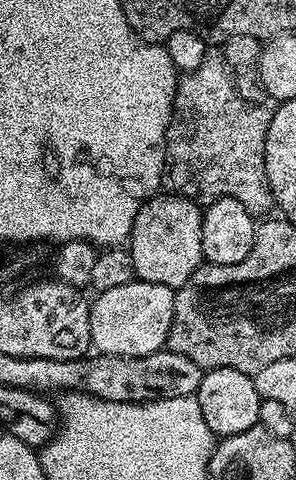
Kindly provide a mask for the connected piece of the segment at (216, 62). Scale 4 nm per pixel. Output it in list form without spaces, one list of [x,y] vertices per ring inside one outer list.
[[[208,51],[197,70],[184,72],[175,86],[171,124],[167,128],[165,184],[174,195],[196,202],[220,200],[223,196],[241,202],[252,214],[272,211],[271,187],[265,170],[265,134],[269,130],[272,109],[266,103],[250,104],[235,92],[227,63],[218,51]]]

